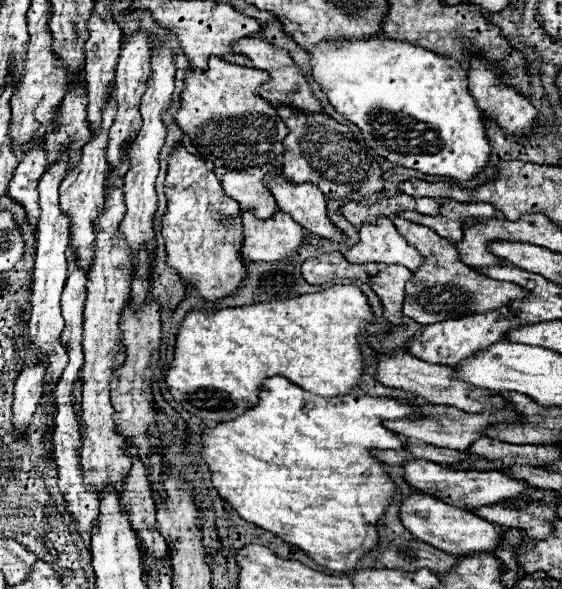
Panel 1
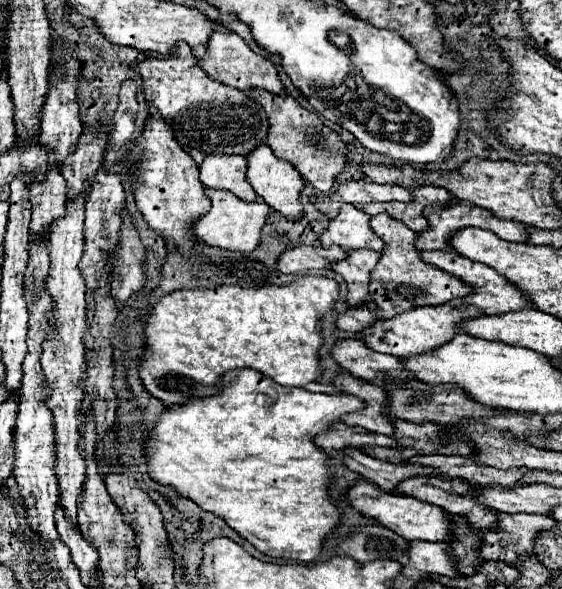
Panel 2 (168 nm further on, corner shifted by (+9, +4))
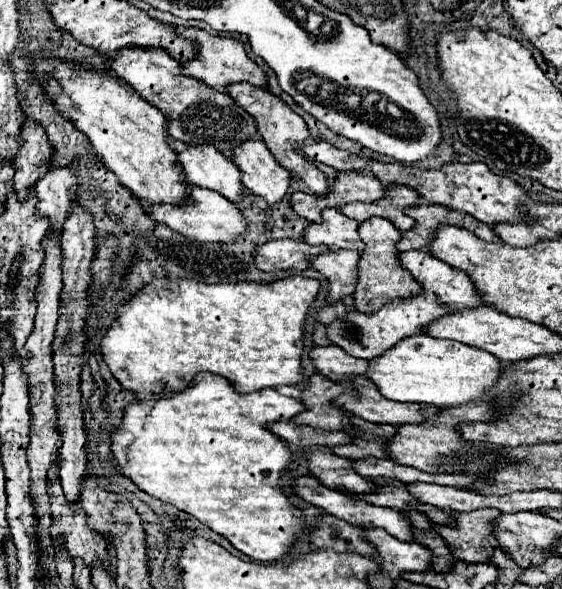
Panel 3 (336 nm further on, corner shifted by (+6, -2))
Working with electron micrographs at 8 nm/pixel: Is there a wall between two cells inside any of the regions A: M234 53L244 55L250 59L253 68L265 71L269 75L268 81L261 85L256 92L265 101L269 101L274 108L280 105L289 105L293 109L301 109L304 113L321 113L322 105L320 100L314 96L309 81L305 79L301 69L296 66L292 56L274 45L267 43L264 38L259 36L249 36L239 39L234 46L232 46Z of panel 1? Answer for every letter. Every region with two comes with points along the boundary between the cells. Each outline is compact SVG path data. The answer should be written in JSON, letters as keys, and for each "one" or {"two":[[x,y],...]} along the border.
{"A":"one"}

